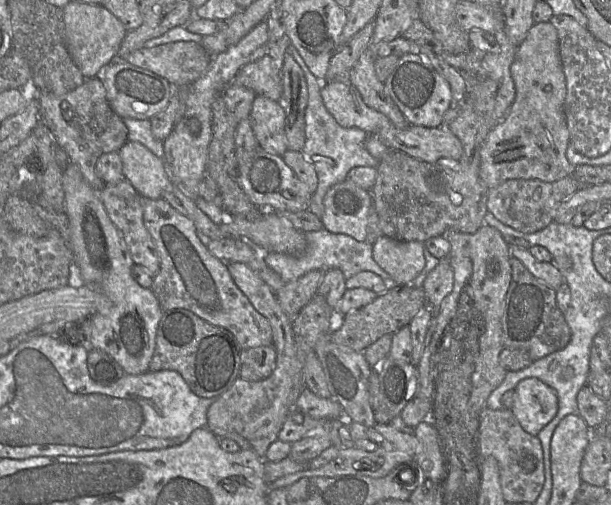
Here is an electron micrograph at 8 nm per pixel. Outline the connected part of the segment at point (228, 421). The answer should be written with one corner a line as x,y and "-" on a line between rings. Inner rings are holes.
230,262
227,268
237,287
248,298
253,307
264,316
272,329
273,346
277,353
273,373
257,382
237,378
232,385
219,395
207,411
206,428
218,438
229,432
244,437
260,458
264,458
271,443
278,440
278,434
294,410
292,406
293,377
303,368
297,357
297,347
292,327
293,317
288,316
278,303
275,292
246,263

